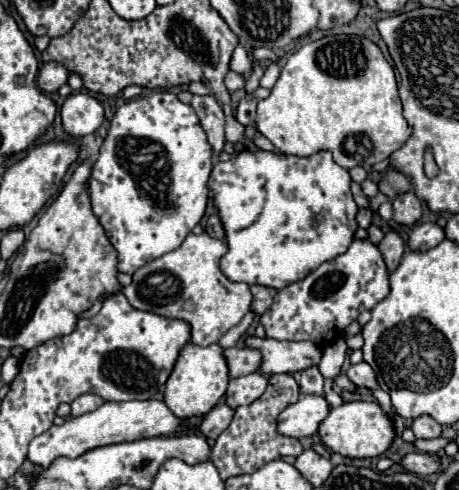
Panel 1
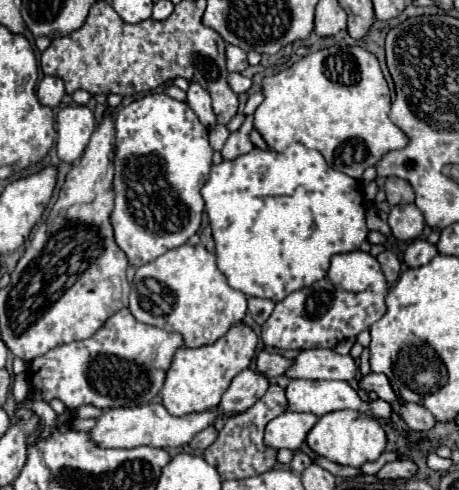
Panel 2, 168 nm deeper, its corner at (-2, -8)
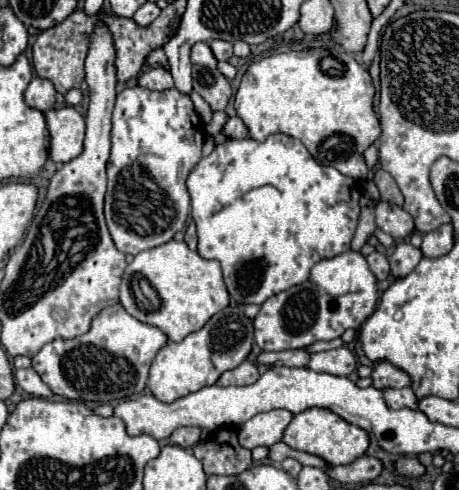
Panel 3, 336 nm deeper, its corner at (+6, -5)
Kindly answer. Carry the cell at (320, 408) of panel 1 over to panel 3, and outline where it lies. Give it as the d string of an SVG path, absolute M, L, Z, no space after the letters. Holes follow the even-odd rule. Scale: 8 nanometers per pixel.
M274 409L268 413L254 415L238 431L240 445L246 449L254 449L258 445L270 447L274 443L280 443L284 437L284 429L292 421L292 417L294 415L288 413L286 409Z

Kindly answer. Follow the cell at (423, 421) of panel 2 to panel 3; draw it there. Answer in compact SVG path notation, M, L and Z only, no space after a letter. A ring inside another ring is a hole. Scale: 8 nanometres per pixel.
M402 387L402 389L386 389L384 391L384 399L386 399L386 405L390 409L418 409L416 405L416 395L410 387Z

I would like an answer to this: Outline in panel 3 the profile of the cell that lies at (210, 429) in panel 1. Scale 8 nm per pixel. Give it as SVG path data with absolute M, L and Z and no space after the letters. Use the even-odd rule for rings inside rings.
M180 427L170 435L170 439L182 449L192 449L192 445L200 441L200 433L202 433L200 427Z

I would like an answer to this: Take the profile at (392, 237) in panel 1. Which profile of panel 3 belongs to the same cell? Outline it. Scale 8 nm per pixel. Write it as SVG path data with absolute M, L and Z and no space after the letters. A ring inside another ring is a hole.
M374 251L374 253L370 253L366 259L368 259L368 265L370 265L370 271L376 275L378 281L384 281L384 279L390 275L390 265L388 265L386 255Z

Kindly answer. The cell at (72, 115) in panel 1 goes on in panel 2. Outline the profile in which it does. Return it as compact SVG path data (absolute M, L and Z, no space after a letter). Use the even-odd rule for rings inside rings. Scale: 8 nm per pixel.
M70 104L58 112L56 130L58 130L56 154L62 162L72 164L78 158L82 158L90 134L96 130L96 120L86 106Z

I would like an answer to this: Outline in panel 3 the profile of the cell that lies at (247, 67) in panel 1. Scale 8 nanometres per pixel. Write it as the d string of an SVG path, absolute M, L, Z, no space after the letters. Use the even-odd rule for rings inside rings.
M210 41L208 45L210 45L210 49L212 49L212 53L218 61L230 61L232 43L228 43L228 41Z

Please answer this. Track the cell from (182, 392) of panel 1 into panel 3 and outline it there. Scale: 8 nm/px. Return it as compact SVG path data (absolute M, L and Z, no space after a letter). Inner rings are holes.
M232 303L220 313L216 313L200 331L190 333L184 341L166 343L152 361L148 387L158 401L172 403L188 393L214 385L224 371L242 365L252 349L252 343L254 343L252 321L244 315L242 307Z

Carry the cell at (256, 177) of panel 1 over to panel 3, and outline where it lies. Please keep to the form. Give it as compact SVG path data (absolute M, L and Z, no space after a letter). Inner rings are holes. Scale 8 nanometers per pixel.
M270 135L264 143L254 139L232 139L216 145L216 149L208 157L202 157L192 169L186 185L192 195L192 219L198 229L198 253L204 259L220 261L228 293L238 303L262 305L262 301L272 295L304 283L310 277L314 263L350 249L360 215L358 183L334 167L316 163L308 149L298 139L288 135Z

